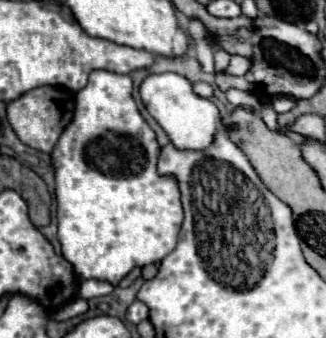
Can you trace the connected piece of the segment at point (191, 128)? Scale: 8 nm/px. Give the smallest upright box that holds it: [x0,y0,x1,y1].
[140,73,224,149]

